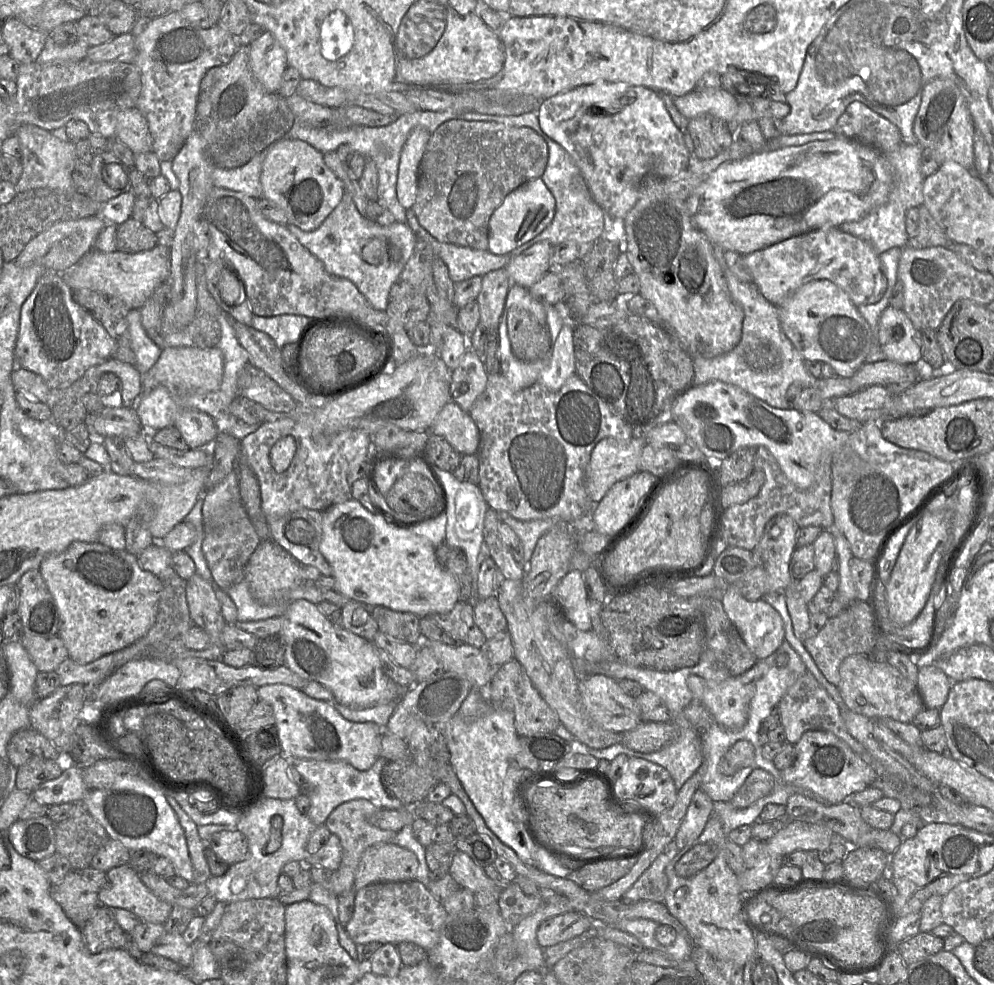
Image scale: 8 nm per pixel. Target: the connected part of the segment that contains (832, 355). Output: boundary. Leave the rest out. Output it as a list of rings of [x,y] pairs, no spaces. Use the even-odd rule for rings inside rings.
[[[828,280],[811,281],[791,294],[782,304],[777,305],[782,329],[793,346],[805,360],[827,363],[837,372],[838,377],[852,377],[866,362],[867,357],[879,345],[877,334],[867,323],[848,294]]]

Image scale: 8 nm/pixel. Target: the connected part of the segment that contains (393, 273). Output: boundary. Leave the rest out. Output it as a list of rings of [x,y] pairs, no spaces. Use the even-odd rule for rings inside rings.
[[[344,193],[340,203],[317,229],[304,231],[292,224],[288,224],[287,229],[323,263],[328,273],[351,281],[370,305],[379,311],[386,310],[389,304],[389,292],[414,253],[416,244],[416,236],[407,224],[394,222],[390,225],[379,225],[367,219],[359,213],[348,193]],[[373,238],[385,238],[388,244],[398,246],[401,250],[400,259],[398,261],[389,259],[388,262],[379,265],[365,262],[362,258],[362,248]]]

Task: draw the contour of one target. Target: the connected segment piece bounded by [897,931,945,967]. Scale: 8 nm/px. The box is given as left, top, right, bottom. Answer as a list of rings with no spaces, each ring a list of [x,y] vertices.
[[[919,932],[898,945],[897,951],[903,962],[908,965],[924,960],[944,950],[944,939],[931,932]]]

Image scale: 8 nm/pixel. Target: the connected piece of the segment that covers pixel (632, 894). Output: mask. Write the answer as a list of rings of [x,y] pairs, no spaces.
[[[669,842],[622,898],[629,901],[649,900],[664,903],[667,889],[665,868],[678,852],[676,842]]]

